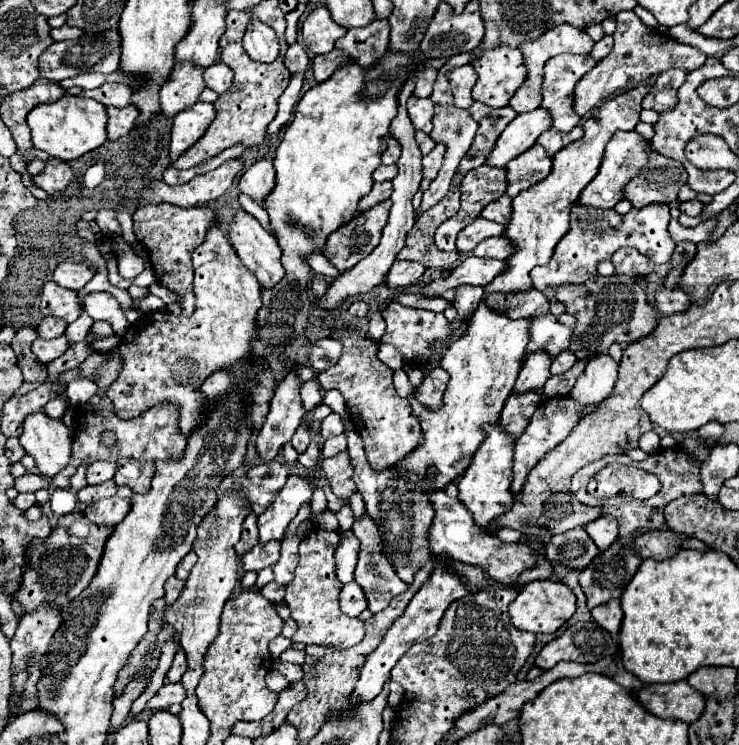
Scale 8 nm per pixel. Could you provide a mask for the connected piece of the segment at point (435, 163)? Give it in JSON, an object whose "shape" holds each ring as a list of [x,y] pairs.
{"shape":[[[437,143],[431,153],[423,155],[423,179],[429,179],[429,181],[435,179],[439,167],[441,167],[443,153],[445,153],[445,147],[441,143]]]}

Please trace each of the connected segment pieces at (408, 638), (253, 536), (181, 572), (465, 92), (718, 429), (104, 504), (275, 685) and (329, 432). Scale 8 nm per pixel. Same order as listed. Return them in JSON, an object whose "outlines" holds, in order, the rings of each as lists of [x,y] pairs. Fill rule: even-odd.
{"outlines":[[[[437,563],[437,567],[433,569],[431,577],[427,579],[427,583],[423,583],[423,587],[419,589],[419,593],[413,595],[413,599],[409,601],[405,613],[395,619],[395,623],[391,625],[391,629],[387,631],[387,635],[383,637],[383,641],[379,643],[379,647],[367,657],[365,665],[361,667],[361,677],[355,685],[355,691],[353,691],[353,705],[361,703],[361,701],[367,701],[367,699],[373,699],[375,695],[381,693],[383,689],[383,683],[389,679],[389,673],[391,669],[395,667],[397,659],[401,659],[401,655],[415,643],[421,643],[421,641],[427,641],[429,637],[433,637],[437,633],[437,627],[439,627],[439,621],[445,613],[445,609],[455,601],[455,599],[461,599],[463,595],[467,595],[467,589],[463,585],[463,581],[453,573],[453,571],[447,571],[443,569],[443,563]]],[[[249,513],[243,521],[243,533],[239,543],[235,545],[235,551],[239,557],[243,557],[245,553],[249,553],[255,545],[259,543],[259,535],[257,535],[257,517],[253,513]]],[[[191,551],[191,555],[187,555],[187,559],[183,559],[183,563],[179,563],[175,577],[187,581],[187,575],[189,575],[189,571],[191,571],[191,567],[193,567],[195,563],[197,563],[197,555],[195,555],[195,551]]],[[[461,65],[451,71],[447,71],[447,79],[451,83],[455,103],[463,109],[471,107],[473,97],[471,97],[471,87],[475,85],[475,69],[471,65]]],[[[707,423],[707,427],[699,429],[699,437],[701,439],[715,439],[719,441],[723,435],[723,425],[721,423]]],[[[107,497],[107,499],[99,499],[91,505],[87,505],[85,509],[85,517],[91,523],[97,525],[117,525],[125,519],[125,515],[129,513],[131,501],[129,499],[119,499],[119,497]]],[[[269,671],[267,673],[267,687],[271,689],[271,691],[275,691],[275,693],[279,693],[279,691],[283,691],[289,683],[287,683],[287,679],[281,675],[281,673],[277,673],[277,671]]],[[[335,413],[335,417],[327,417],[323,421],[323,429],[321,429],[323,437],[329,439],[329,437],[335,437],[335,435],[341,435],[343,433],[343,419]]]]}

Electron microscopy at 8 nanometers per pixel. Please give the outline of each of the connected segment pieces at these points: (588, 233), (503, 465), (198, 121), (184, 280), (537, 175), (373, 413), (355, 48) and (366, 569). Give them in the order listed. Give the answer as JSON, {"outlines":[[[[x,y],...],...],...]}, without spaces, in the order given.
{"outlines":[[[[575,203],[571,207],[571,227],[561,239],[561,243],[555,247],[551,261],[531,271],[533,287],[547,295],[551,303],[551,313],[561,315],[565,307],[561,301],[557,301],[557,287],[565,283],[581,285],[585,281],[595,279],[599,275],[597,265],[601,261],[611,261],[613,253],[621,247],[635,247],[653,263],[667,263],[675,251],[675,241],[667,231],[669,219],[671,215],[667,203],[651,203],[641,209],[631,209],[627,215],[619,215],[615,209],[595,209]]],[[[501,423],[483,425],[481,431],[485,433],[485,441],[473,455],[469,469],[459,479],[459,501],[473,513],[473,519],[485,531],[493,531],[491,519],[505,513],[513,503],[511,481],[513,481],[513,435],[503,431]]],[[[197,101],[189,109],[175,115],[171,125],[171,159],[177,159],[185,153],[209,127],[215,117],[213,103]]],[[[147,205],[139,207],[133,213],[133,231],[137,235],[137,241],[143,243],[149,251],[149,261],[153,267],[153,273],[157,279],[169,275],[173,281],[157,281],[163,287],[171,289],[179,295],[179,305],[183,309],[183,315],[191,315],[195,307],[193,297],[193,267],[191,267],[191,251],[197,247],[197,243],[203,243],[207,229],[215,221],[215,213],[211,207],[195,207],[195,209],[179,209],[175,205]]],[[[535,145],[523,155],[507,163],[507,195],[515,197],[531,185],[545,179],[551,171],[551,157],[543,153],[543,147]]],[[[355,329],[347,335],[333,335],[343,343],[343,355],[335,367],[317,375],[317,381],[323,389],[339,389],[345,397],[351,423],[365,443],[365,453],[369,465],[375,471],[391,469],[403,461],[409,453],[419,447],[423,437],[421,421],[411,409],[409,401],[399,397],[393,385],[393,371],[377,359],[377,343],[367,337],[367,333]]],[[[375,19],[367,27],[349,29],[335,47],[345,51],[363,69],[371,69],[387,51],[389,45],[389,23],[385,19]]],[[[367,513],[363,517],[359,517],[359,519],[355,519],[351,531],[361,541],[359,561],[357,561],[357,567],[355,567],[355,581],[365,591],[365,597],[367,597],[367,603],[369,603],[369,611],[371,613],[379,613],[379,611],[383,611],[389,605],[389,599],[393,599],[395,595],[407,591],[409,585],[397,577],[395,569],[391,567],[389,559],[385,557],[385,553],[383,553],[383,541],[381,541],[379,529],[377,529],[377,523]]]]}

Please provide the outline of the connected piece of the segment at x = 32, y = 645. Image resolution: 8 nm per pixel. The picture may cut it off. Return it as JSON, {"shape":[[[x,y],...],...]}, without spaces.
{"shape":[[[49,605],[39,607],[39,611],[31,613],[31,615],[23,615],[17,627],[17,633],[11,639],[11,651],[13,651],[13,667],[11,667],[11,681],[13,681],[13,693],[9,697],[9,715],[7,721],[11,721],[13,717],[19,715],[19,703],[21,703],[21,695],[23,695],[23,685],[27,681],[27,669],[31,663],[41,661],[41,657],[47,653],[47,647],[53,639],[53,633],[59,629],[61,623],[61,611]]]}

